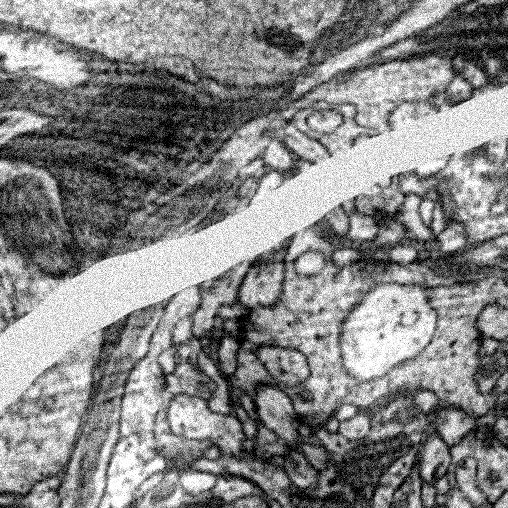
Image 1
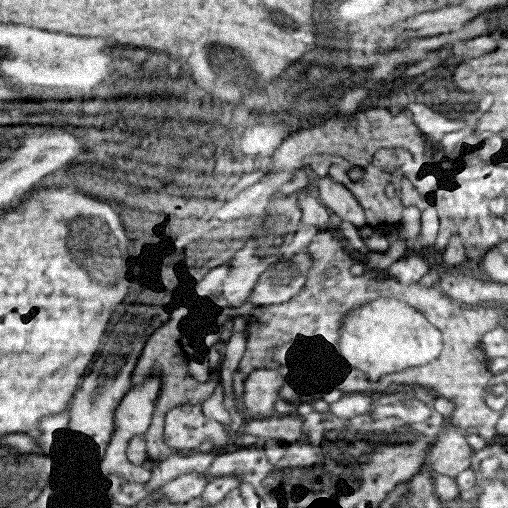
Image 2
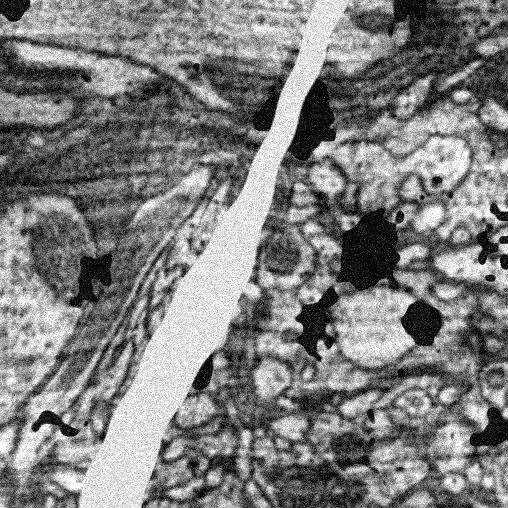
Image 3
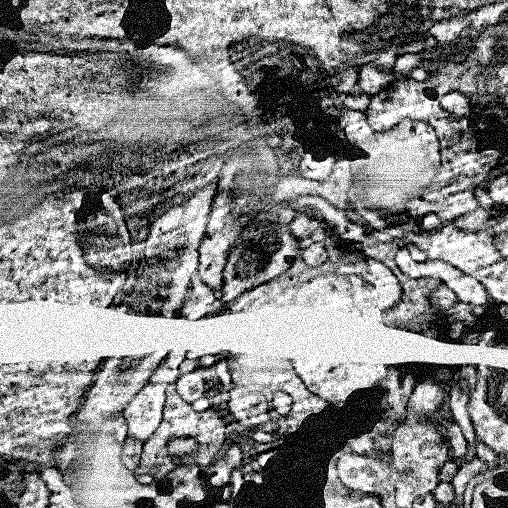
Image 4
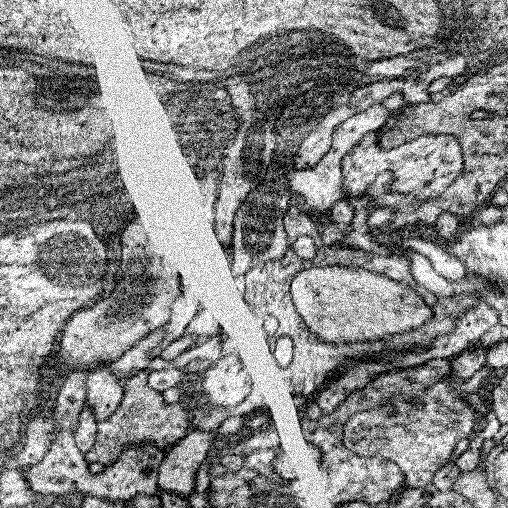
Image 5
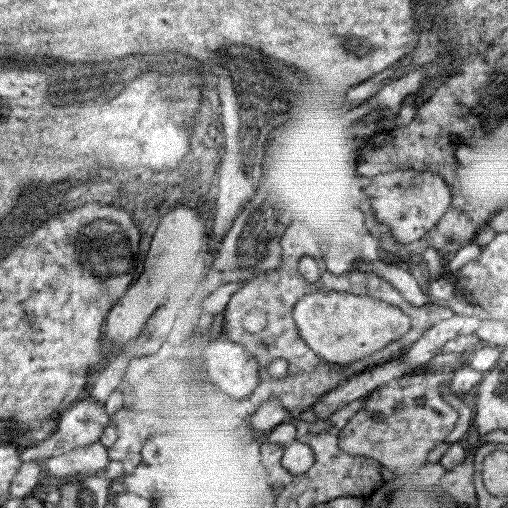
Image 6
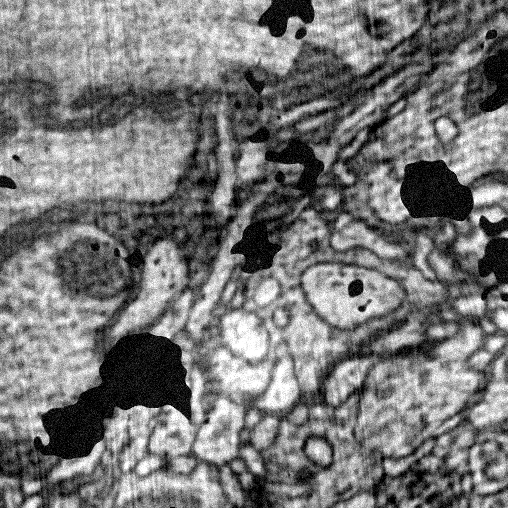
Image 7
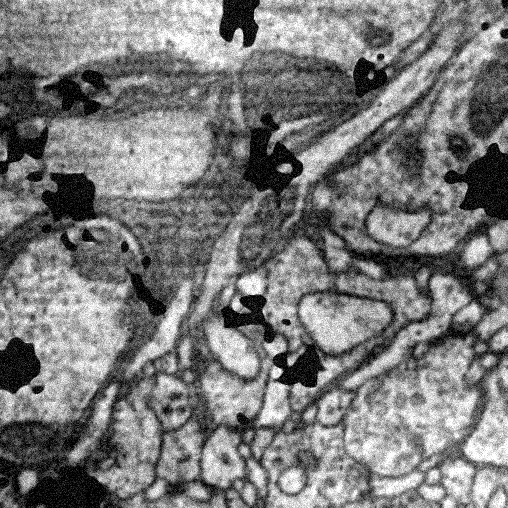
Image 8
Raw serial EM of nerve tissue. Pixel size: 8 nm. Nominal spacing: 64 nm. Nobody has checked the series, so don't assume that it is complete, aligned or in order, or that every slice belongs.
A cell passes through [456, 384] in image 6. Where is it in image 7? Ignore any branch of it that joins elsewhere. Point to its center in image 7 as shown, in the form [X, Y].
[481, 360]

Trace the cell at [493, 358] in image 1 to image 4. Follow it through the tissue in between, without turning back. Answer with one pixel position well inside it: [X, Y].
[462, 385]

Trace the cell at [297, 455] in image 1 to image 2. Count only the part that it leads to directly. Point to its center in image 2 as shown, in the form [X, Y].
[275, 451]

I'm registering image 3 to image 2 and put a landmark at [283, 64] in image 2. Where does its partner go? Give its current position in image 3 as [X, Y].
[357, 61]

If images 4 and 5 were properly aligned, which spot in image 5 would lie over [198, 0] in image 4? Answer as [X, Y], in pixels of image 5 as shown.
[197, 20]

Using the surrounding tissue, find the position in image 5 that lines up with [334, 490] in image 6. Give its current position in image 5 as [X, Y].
[345, 494]

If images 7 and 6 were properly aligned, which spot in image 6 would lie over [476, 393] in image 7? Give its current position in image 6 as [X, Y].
[476, 408]

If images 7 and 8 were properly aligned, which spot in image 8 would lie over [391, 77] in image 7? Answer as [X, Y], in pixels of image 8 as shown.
[389, 88]

